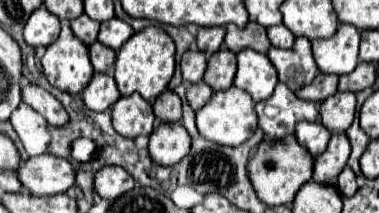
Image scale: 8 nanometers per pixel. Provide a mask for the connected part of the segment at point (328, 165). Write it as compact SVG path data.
M345 133L333 135L329 141L329 147L323 155L315 157L315 173L313 181L335 185L335 179L339 177L339 171L347 165L347 159L351 155L351 145Z

